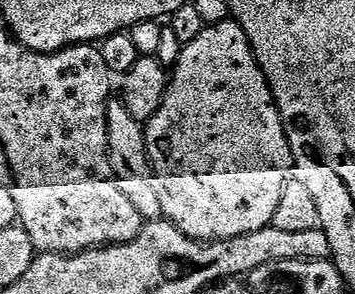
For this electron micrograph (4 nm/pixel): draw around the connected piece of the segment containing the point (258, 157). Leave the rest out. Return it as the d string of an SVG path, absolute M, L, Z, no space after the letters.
M227 21L207 25L200 33L200 37L196 37L196 41L183 46L182 56L178 58L178 66L173 68L172 78L168 83L166 97L156 113L156 117L152 117L149 123L145 124L145 129L146 148L150 154L150 159L154 163L154 168L158 170L158 175L164 181L166 219L174 226L179 227L189 239L199 241L235 239L273 224L276 205L280 205L284 191L288 189L288 185L296 175L294 151L290 147L290 138L286 136L286 125L282 121L278 105L274 101L274 92L270 89L270 83L266 80L262 66L258 64L258 58L254 55L254 50L244 33L244 29L238 23Z

